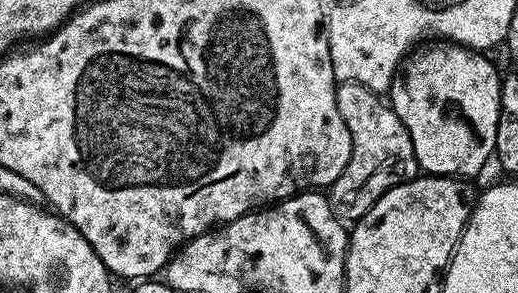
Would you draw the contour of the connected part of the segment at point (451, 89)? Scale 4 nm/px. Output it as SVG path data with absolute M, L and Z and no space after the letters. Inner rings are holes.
M448 40L422 45L401 63L401 69L389 85L387 102L392 106L395 116L403 120L415 148L415 160L425 174L459 176L463 172L477 172L484 168L488 158L490 161L494 157L501 111L501 79L502 75L497 74L489 56Z

